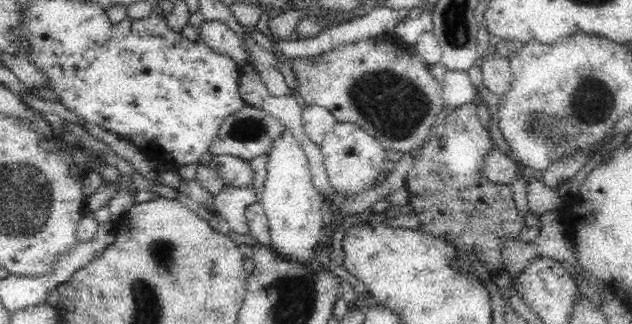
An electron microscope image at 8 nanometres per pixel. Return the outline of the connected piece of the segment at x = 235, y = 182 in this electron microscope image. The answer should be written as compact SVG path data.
M213 155L208 166L217 172L225 185L254 189L255 170L251 167L250 160L231 157L231 155Z

